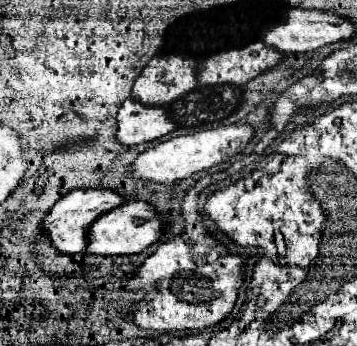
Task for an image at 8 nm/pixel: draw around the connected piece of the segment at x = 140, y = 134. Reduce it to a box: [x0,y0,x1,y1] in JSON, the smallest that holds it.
[115,98,173,146]

